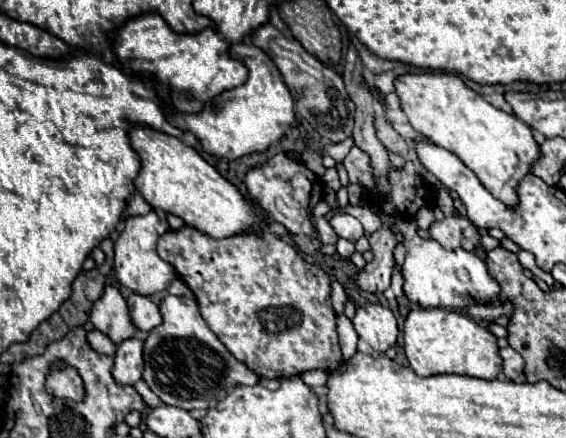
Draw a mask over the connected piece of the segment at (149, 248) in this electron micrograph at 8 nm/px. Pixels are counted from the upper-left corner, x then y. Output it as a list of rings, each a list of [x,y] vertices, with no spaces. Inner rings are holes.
[[[149,211],[147,215],[127,217],[123,223],[125,223],[125,227],[123,227],[123,231],[115,243],[115,257],[113,257],[113,269],[115,269],[117,281],[123,287],[127,287],[133,293],[139,293],[143,297],[165,291],[169,287],[169,283],[177,277],[173,267],[167,261],[163,261],[155,251],[159,235],[169,231],[167,221],[161,219],[155,211]]]

